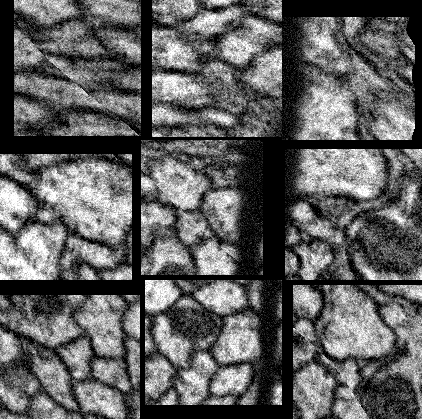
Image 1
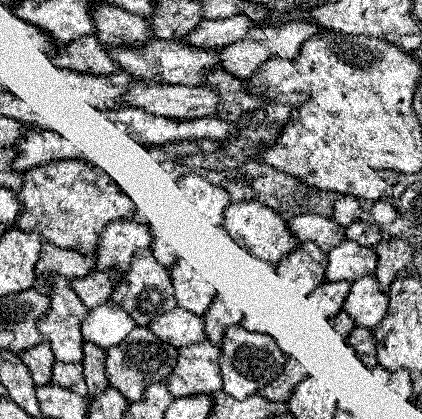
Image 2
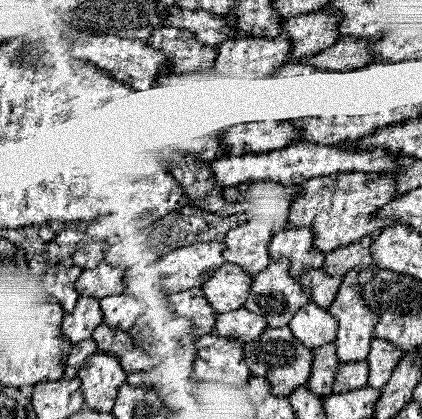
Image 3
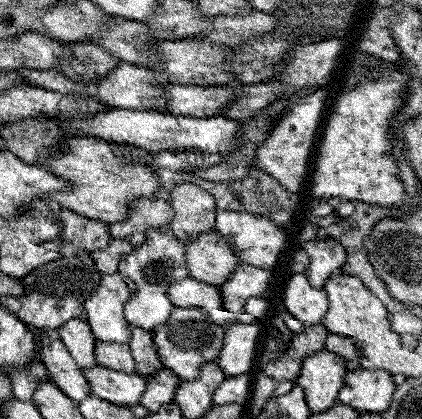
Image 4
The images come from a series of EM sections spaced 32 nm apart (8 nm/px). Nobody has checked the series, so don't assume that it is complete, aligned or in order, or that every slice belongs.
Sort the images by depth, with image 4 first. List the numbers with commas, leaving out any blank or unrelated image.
4, 3, 2, 1

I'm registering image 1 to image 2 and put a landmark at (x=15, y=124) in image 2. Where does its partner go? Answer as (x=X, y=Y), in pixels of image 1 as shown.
(x=54, y=106)

